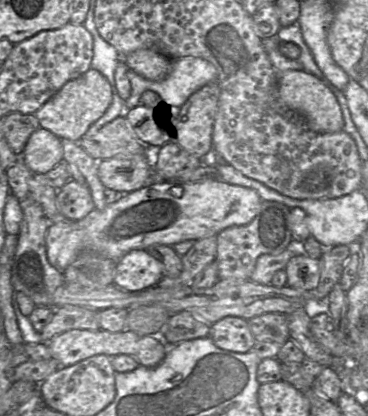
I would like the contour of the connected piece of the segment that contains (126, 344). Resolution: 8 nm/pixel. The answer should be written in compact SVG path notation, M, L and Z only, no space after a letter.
M73 329L56 335L48 344L60 367L67 367L95 355L106 355L110 358L117 355L134 357L140 366L153 368L159 365L169 348L159 336L142 336L129 330L109 332L106 330Z

